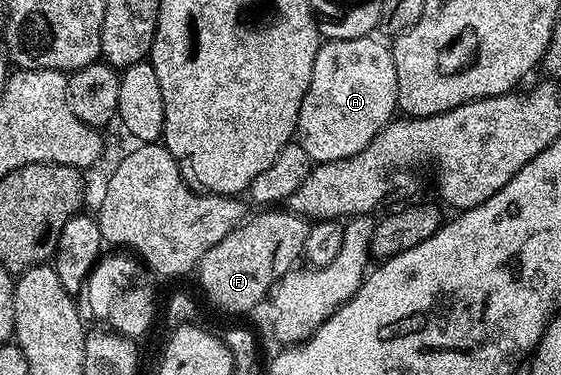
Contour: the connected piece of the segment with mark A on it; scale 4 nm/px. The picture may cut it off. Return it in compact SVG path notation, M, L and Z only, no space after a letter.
M376 36L350 40L333 38L325 41L318 56L314 56L310 88L306 88L294 135L313 163L346 160L362 152L362 148L393 121L398 110L398 76L394 72L391 49L379 40Z

